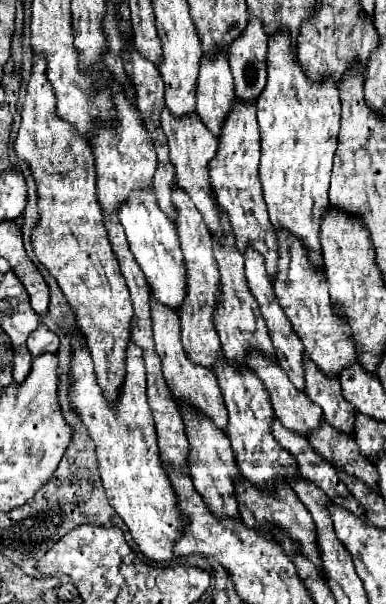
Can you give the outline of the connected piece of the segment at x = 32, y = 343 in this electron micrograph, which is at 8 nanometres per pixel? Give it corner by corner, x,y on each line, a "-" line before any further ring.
41,324
29,338
27,338
27,348
31,352
31,356
41,356
45,352
55,354
59,348
59,336
55,332
51,332
45,324

